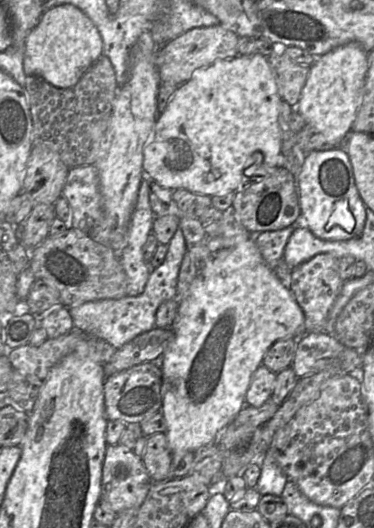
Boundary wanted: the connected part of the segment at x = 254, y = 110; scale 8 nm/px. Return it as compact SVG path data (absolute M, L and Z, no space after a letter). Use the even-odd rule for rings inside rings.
M237 55L216 60L195 71L187 82L177 86L168 105L157 117L150 141L143 148L143 170L154 182L172 191L184 189L210 197L236 192L262 180L282 167L278 125L281 100L264 55ZM255 152L263 156L259 168L264 174L247 177L244 169L256 162L253 155Z

